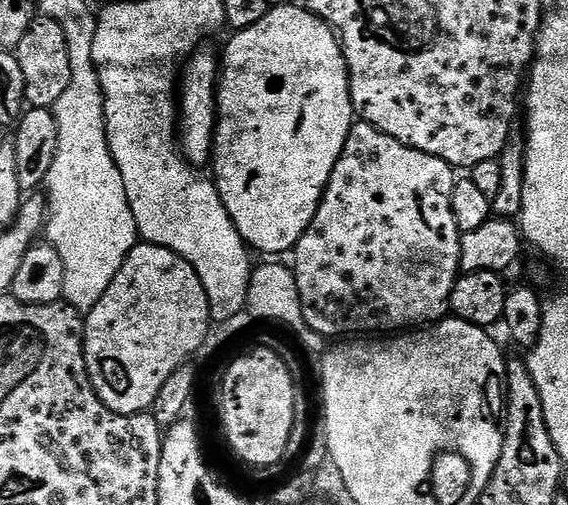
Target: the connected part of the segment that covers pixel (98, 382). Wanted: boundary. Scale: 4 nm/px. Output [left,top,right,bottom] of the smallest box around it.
[83,243,213,415]

